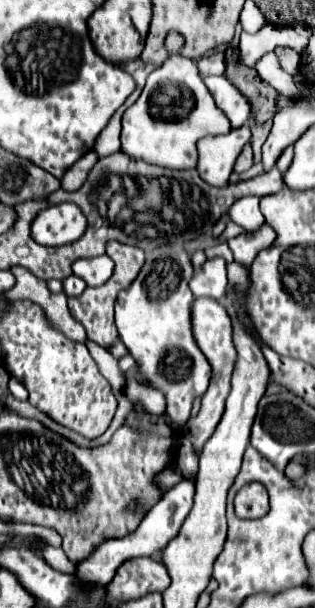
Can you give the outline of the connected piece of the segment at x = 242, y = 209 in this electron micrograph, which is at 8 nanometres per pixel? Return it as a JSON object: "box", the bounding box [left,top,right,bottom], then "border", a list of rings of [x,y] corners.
{"box":[228,198,264,232],"border":[[[240,198],[236,200],[230,210],[228,210],[228,216],[232,222],[236,222],[238,226],[242,226],[246,232],[252,232],[252,230],[258,230],[262,224],[264,224],[264,216],[260,214],[260,206],[258,206],[258,198]]]}

